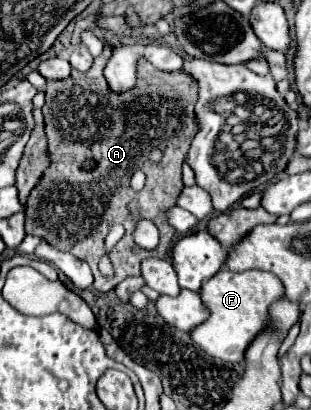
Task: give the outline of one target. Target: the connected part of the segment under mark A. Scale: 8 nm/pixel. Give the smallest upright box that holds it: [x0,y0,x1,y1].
[26,44,196,292]

